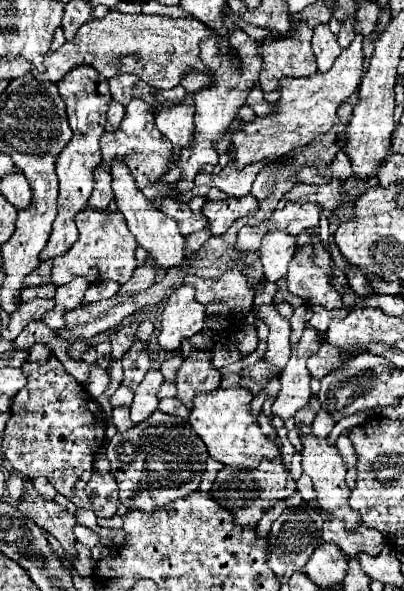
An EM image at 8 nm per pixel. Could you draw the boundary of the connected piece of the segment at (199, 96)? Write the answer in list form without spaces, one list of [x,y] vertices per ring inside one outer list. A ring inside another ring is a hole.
[[[236,26],[232,28],[232,34],[230,34],[230,40],[228,44],[232,46],[232,50],[236,52],[238,58],[224,58],[222,54],[216,54],[216,40],[206,38],[200,42],[200,60],[206,64],[206,72],[212,76],[212,84],[208,88],[202,88],[194,94],[194,134],[192,134],[192,144],[190,146],[184,146],[180,150],[180,158],[176,162],[176,168],[180,168],[180,178],[178,182],[174,182],[174,186],[168,186],[170,188],[170,194],[184,194],[188,190],[194,188],[194,178],[198,172],[202,172],[204,166],[214,166],[218,164],[218,152],[214,148],[214,142],[218,142],[228,124],[236,118],[236,112],[238,112],[238,106],[244,104],[246,100],[246,92],[254,86],[258,74],[260,74],[260,68],[262,68],[262,56],[258,52],[258,46],[260,42],[254,42],[248,38],[248,34]]]

